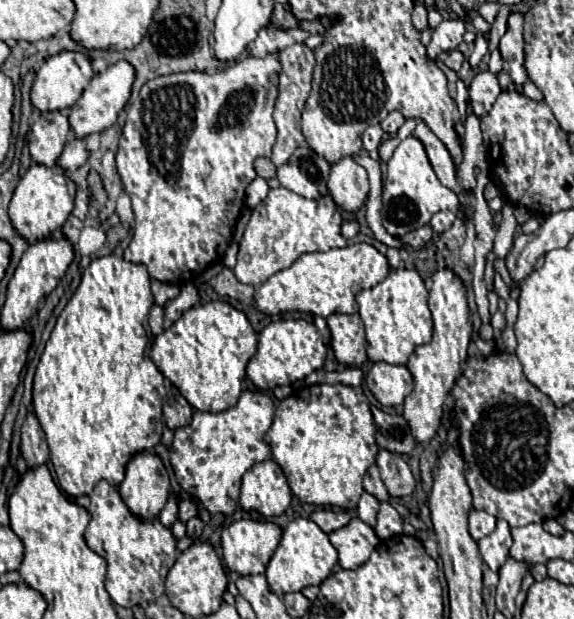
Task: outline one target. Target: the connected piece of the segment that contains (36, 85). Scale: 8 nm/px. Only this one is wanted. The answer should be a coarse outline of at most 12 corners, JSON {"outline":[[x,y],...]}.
{"outline":[[59,52],[37,70],[31,104],[69,110],[93,70],[81,52]]}

